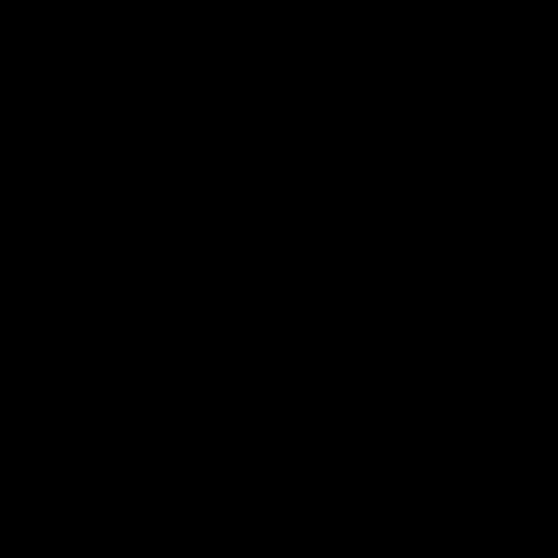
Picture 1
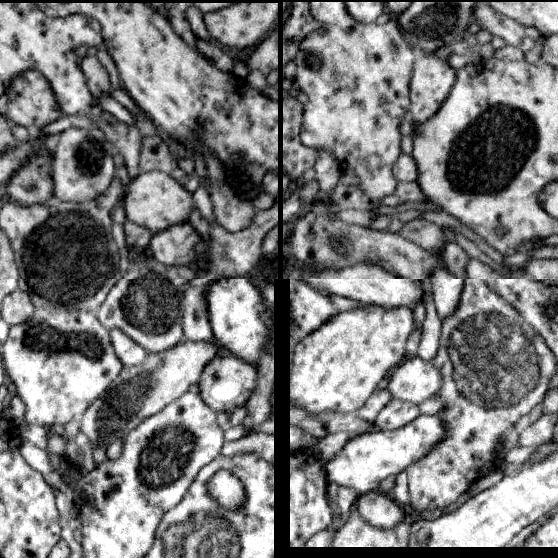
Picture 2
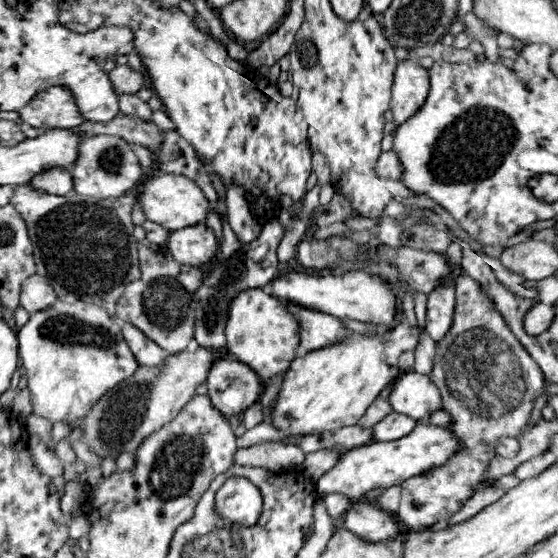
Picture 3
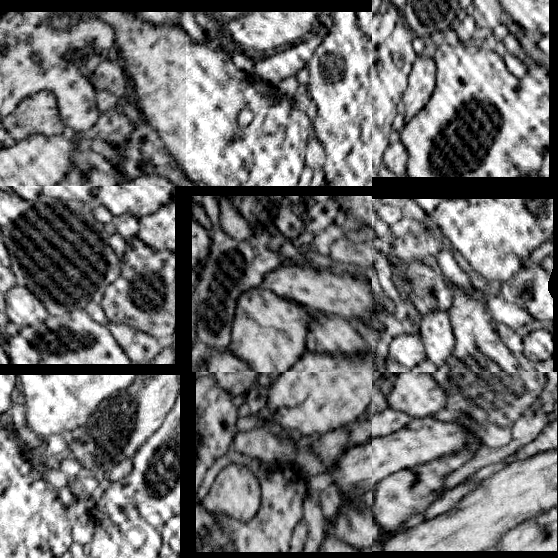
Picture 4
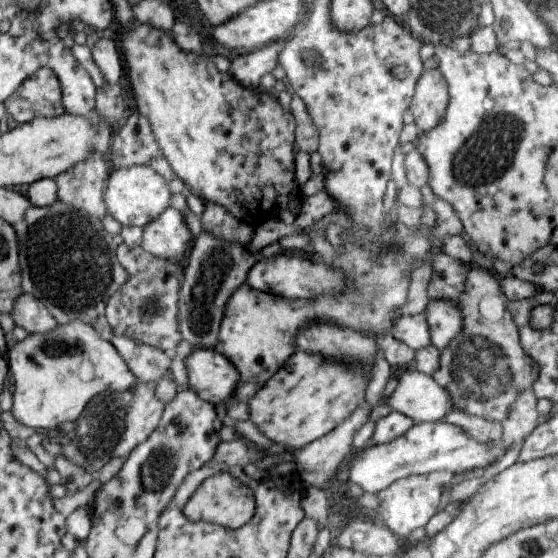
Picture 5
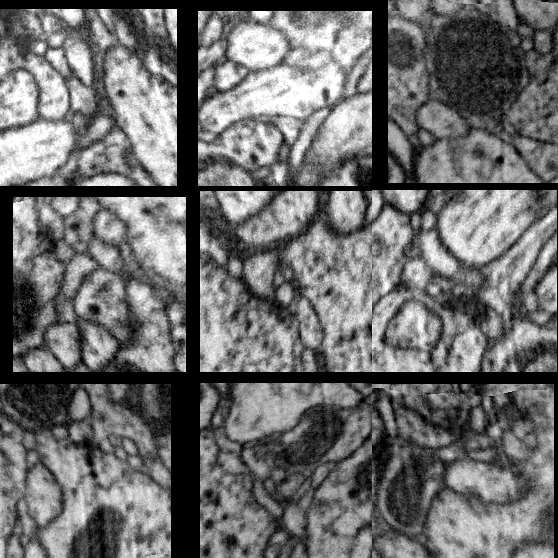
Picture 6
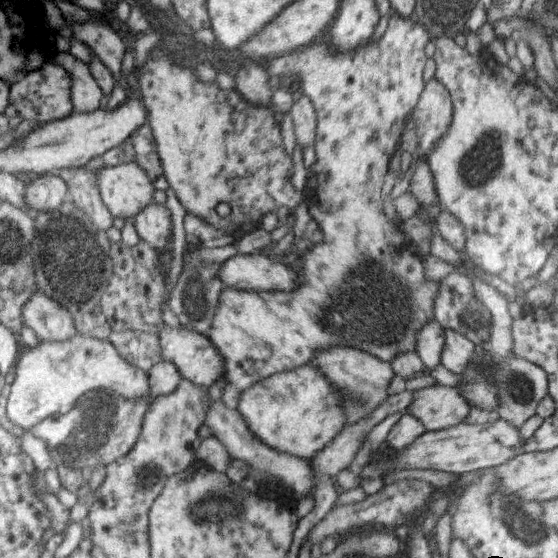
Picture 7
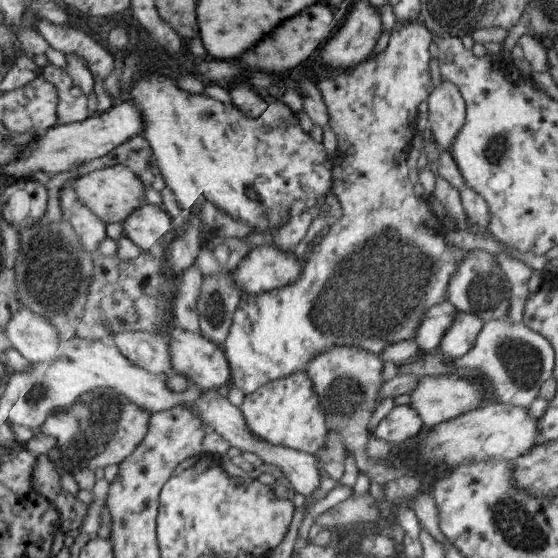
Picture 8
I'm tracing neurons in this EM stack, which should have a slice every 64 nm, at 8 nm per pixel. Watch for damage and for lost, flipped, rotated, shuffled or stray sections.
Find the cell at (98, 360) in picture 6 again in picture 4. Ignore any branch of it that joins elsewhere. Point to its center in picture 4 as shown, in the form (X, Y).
(437, 334)

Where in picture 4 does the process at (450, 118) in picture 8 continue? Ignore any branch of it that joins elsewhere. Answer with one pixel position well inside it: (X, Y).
(421, 83)

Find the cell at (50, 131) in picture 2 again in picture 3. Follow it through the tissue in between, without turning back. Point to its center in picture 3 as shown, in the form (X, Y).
(146, 134)

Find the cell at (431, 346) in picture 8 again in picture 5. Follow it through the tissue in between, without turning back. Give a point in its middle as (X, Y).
(414, 329)

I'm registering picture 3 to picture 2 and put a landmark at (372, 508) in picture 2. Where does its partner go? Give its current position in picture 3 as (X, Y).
(363, 515)

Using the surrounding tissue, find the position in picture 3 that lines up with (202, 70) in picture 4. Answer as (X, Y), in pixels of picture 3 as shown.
(218, 75)

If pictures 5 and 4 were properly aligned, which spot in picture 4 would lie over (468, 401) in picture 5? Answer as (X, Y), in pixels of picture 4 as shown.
(473, 402)

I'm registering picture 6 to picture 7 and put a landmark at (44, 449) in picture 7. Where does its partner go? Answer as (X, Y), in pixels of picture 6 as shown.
(262, 464)

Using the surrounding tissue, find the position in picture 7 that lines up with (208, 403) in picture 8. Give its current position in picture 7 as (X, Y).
(195, 400)

